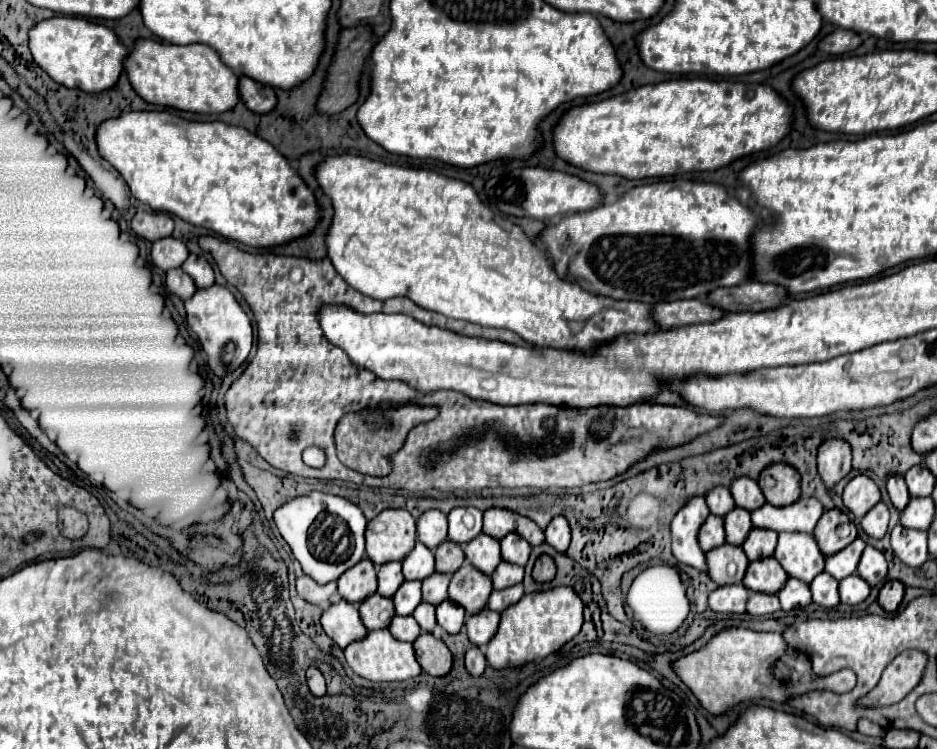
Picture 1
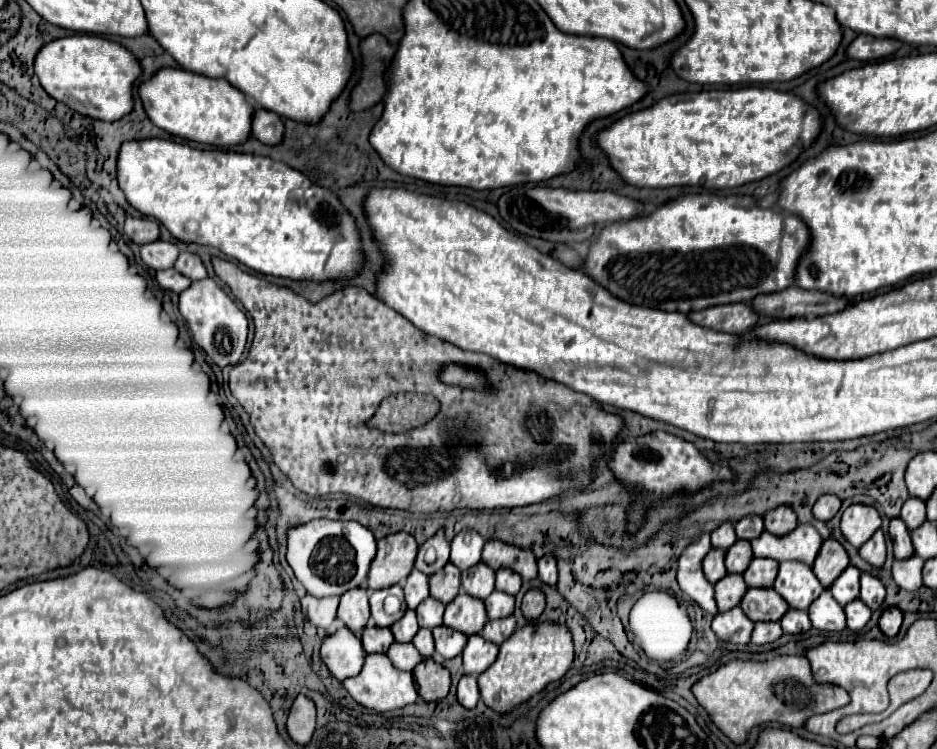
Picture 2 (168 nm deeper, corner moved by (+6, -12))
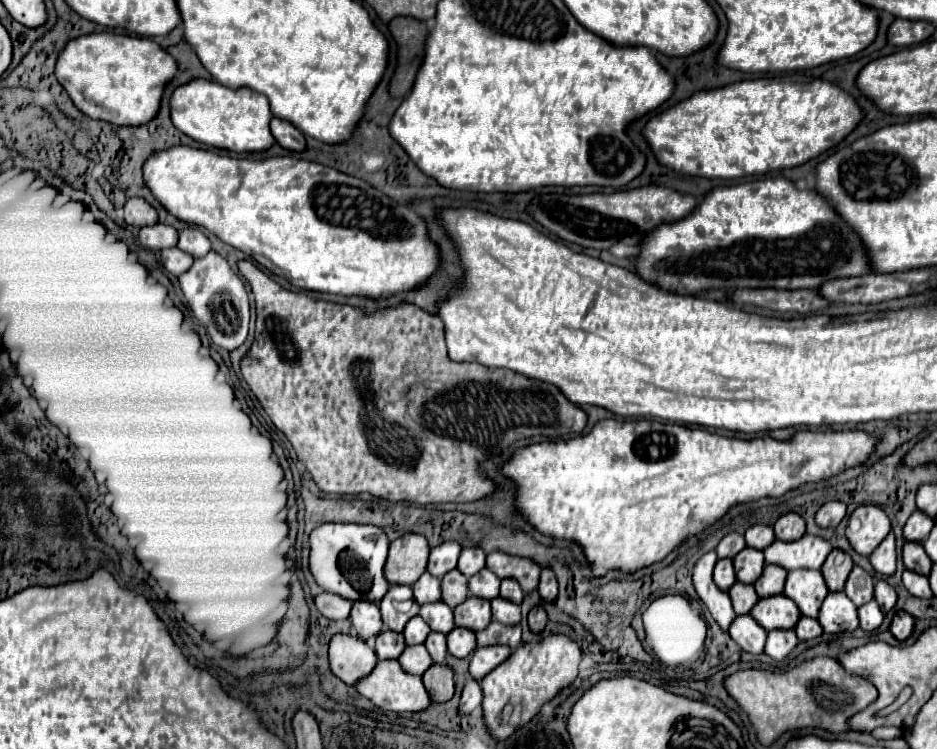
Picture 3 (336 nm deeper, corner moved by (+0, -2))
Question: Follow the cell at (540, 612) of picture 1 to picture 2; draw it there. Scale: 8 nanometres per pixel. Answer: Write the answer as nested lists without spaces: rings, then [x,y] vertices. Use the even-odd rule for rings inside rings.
[[[555,623],[543,625],[527,625],[515,631],[501,647],[497,661],[477,677],[479,693],[483,703],[505,715],[513,711],[517,705],[529,701],[535,693],[543,691],[549,683],[559,681],[573,663],[573,641],[567,627],[559,627]]]

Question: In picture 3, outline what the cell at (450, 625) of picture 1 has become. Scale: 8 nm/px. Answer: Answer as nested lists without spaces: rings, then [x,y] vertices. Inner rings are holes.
[[[453,627],[447,633],[447,649],[453,657],[467,657],[475,649],[475,631]]]

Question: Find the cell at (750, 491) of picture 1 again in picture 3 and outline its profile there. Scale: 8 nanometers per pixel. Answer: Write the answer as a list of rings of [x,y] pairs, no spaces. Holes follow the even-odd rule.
[[[757,523],[753,527],[749,527],[745,531],[745,541],[749,547],[755,547],[755,549],[763,549],[767,547],[771,541],[775,539],[773,535],[773,527],[771,525],[763,525],[763,523]]]

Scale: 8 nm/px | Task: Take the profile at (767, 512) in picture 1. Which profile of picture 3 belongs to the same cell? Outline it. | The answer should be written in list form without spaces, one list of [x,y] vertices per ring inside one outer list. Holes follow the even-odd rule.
[[[805,533],[797,541],[779,541],[775,539],[771,545],[763,549],[765,563],[775,563],[791,569],[821,569],[827,553],[831,551],[831,543],[819,535]]]

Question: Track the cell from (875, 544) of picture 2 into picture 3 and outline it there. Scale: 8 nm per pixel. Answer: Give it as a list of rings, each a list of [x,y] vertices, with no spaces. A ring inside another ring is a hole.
[[[889,531],[889,535],[879,543],[879,547],[869,555],[871,565],[875,567],[875,571],[883,573],[883,575],[893,575],[895,573],[895,535],[893,531]]]

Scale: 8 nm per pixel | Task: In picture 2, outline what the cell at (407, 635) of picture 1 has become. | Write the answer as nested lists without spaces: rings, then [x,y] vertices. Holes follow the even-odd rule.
[[[393,643],[387,651],[387,657],[399,671],[413,671],[423,661],[413,643]]]

